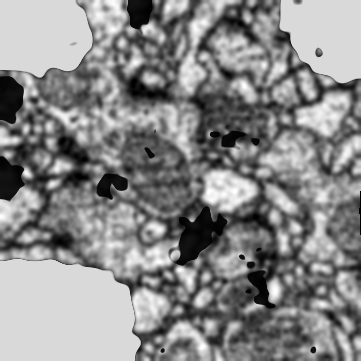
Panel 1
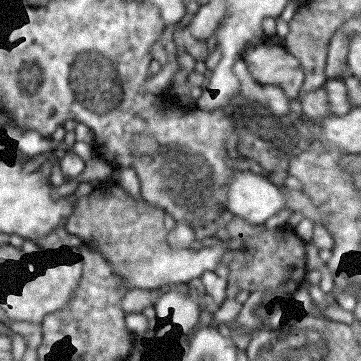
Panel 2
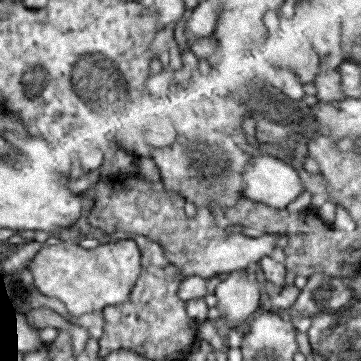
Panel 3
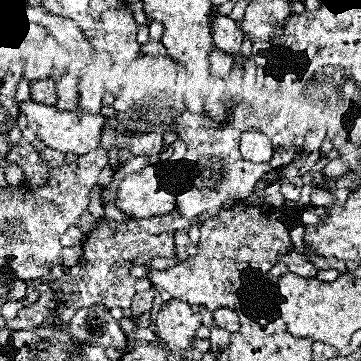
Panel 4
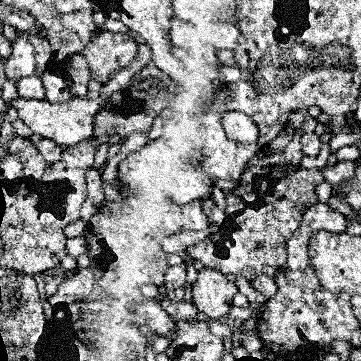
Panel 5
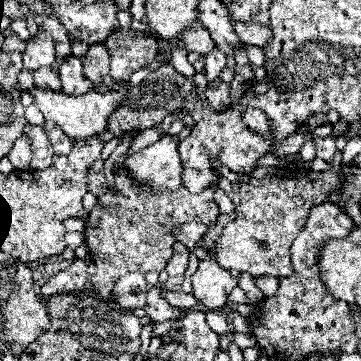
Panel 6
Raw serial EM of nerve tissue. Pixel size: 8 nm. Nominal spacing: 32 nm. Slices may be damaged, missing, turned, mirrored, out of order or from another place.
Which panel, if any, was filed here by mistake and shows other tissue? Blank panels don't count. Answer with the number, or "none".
none

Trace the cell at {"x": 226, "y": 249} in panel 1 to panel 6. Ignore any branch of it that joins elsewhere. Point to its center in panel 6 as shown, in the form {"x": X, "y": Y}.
{"x": 131, "y": 229}

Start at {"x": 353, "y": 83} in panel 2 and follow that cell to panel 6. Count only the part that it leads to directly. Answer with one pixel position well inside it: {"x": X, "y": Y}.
{"x": 46, "y": 79}

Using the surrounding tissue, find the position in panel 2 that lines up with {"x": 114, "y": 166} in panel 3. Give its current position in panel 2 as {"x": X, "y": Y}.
{"x": 94, "y": 174}

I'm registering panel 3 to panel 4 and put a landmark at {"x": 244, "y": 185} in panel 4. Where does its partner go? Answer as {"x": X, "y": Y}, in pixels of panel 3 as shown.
{"x": 171, "y": 171}

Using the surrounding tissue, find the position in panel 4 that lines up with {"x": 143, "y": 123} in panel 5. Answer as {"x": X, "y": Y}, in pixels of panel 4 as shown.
{"x": 152, "y": 143}

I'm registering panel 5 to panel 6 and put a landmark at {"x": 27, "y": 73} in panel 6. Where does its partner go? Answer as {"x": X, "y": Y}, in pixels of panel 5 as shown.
{"x": 11, "y": 87}

